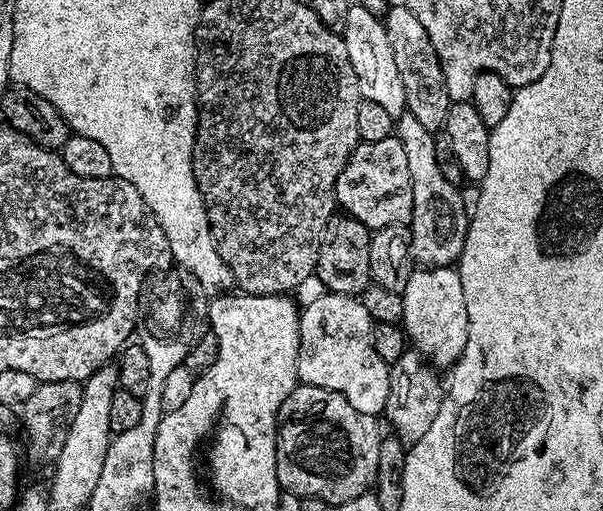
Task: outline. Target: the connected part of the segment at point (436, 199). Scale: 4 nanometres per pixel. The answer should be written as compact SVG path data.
M406 111L396 118L395 135L403 143L403 151L407 154L407 168L411 171L413 219L409 230L413 260L421 267L456 266L461 260L471 220L470 210L465 210L465 201L461 198L462 190L443 179L438 160L435 159L434 133L427 131L427 127L422 127L415 120L415 115Z

